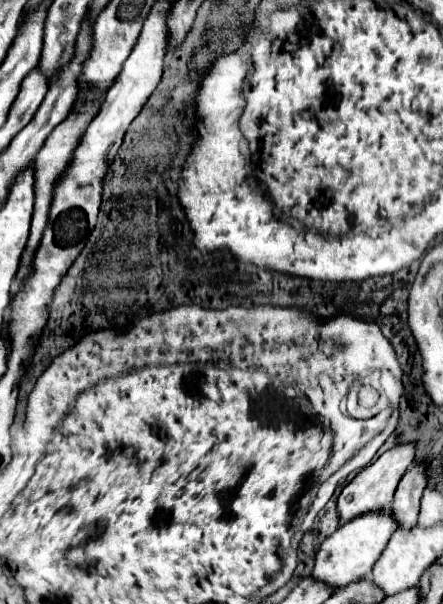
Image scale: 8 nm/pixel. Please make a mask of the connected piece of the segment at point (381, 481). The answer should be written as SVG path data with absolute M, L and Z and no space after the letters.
M398 444L394 448L390 448L388 452L384 452L374 464L370 464L368 468L364 468L352 482L348 482L338 498L338 516L340 516L340 524L358 518L360 514L366 512L380 512L390 508L396 486L400 482L400 478L404 476L404 472L412 466L414 462L414 444Z

